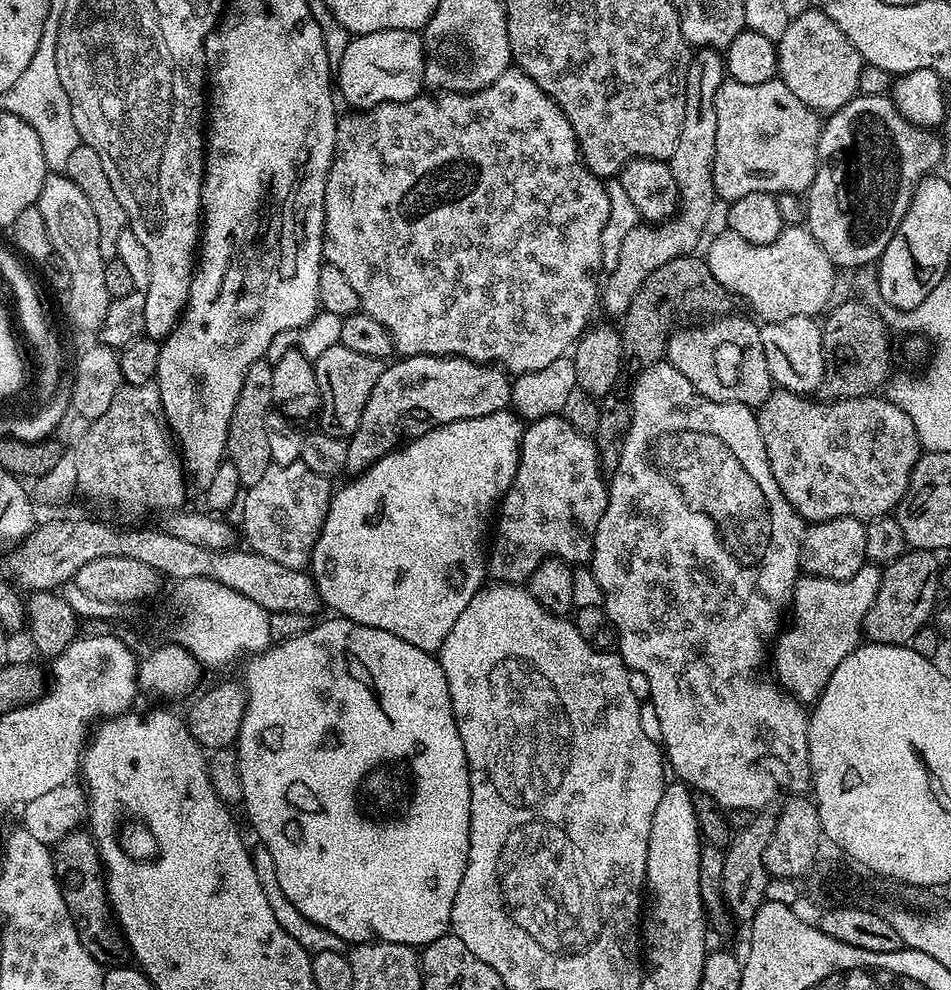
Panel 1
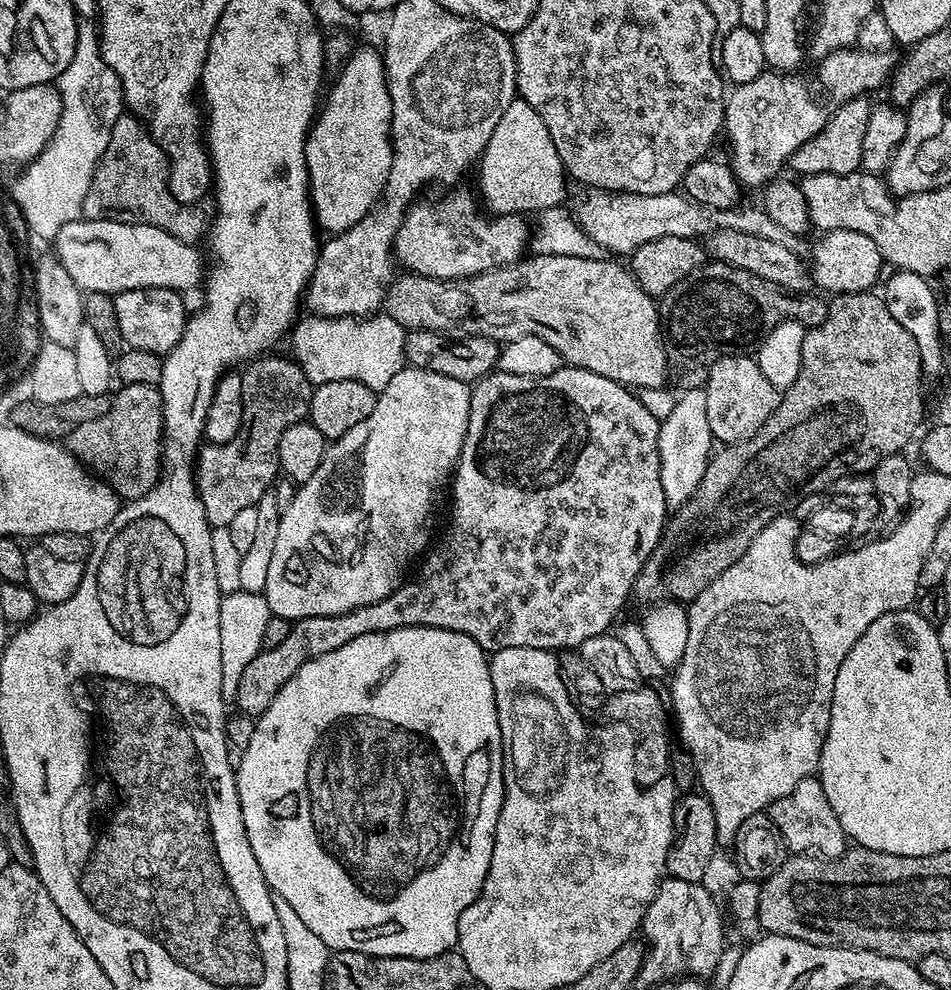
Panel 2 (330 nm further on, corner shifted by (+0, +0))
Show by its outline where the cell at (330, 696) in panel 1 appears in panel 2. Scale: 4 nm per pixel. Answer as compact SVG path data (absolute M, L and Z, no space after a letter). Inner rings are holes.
M395 628L395 629L394 629L394 630L390 630L390 631L389 631L389 632L371 632L371 633L370 633L370 634L362 634L362 635L361 635L361 636L359 636L359 637L358 637L358 638L354 638L354 642L346 642L346 646L338 646L338 650L330 650L330 654L322 654L322 655L321 655L321 656L319 656L319 657L318 657L318 658L314 658L314 659L313 659L313 660L308 660L308 661L307 661L307 662L306 662L306 663L305 663L305 664L304 664L304 665L302 665L302 666L301 666L301 667L300 667L300 668L299 668L299 669L298 669L298 671L297 671L297 672L295 672L295 673L294 673L294 674L293 674L293 675L292 675L292 677L291 677L291 678L290 678L290 682L286 682L286 683L285 683L285 684L284 684L284 685L283 685L283 686L282 686L282 690L278 690L278 694L277 694L277 695L276 695L276 697L275 697L275 698L274 698L274 702L270 702L270 706L269 706L269 707L268 707L268 708L267 708L267 710L266 710L266 711L264 711L264 712L263 712L263 714L262 714L262 715L261 715L261 716L259 716L259 717L258 717L258 719L257 719L257 720L256 720L256 725L255 725L255 726L254 726L254 734L253 734L253 735L252 735L252 737L250 737L250 746L246 746L246 747L245 747L245 748L243 748L243 749L242 749L242 755L241 755L241 757L240 757L240 765L239 765L239 767L237 767L237 768L236 768L236 769L235 769L235 774L236 774L236 789L237 789L237 790L238 790L238 798L239 798L239 799L240 799L240 805L241 805L241 806L242 806L242 822L243 822L243 823L244 823L244 825L245 825L245 826L246 826L246 838L250 838L250 850L254 850L254 858L258 858L258 866L262 866L262 874L263 874L263 875L264 875L264 877L265 877L265 878L266 878L266 882L267 882L267 883L268 883L268 887L269 887L269 888L271 888L271 889L272 889L272 891L273 891L273 892L277 892L277 893L278 893L278 894L282 894L282 898L286 898L286 902L290 902L290 906L291 906L291 908L292 908L292 909L293 909L293 910L295 910L295 912L297 912L297 914L298 914L298 918L302 918L302 922L306 922L306 926L310 926L310 930L314 930L314 934L318 934L318 938L322 938L322 942L326 942L326 946L327 946L327 947L328 947L328 948L329 948L329 949L330 949L330 950L335 950L335 951L337 951L337 952L361 952L361 953L362 953L362 954L370 954L370 955L371 955L371 956L405 956L405 957L406 957L406 958L434 958L434 957L435 957L435 956L437 956L437 955L438 955L438 954L442 954L442 953L443 953L443 952L451 952L451 951L453 951L453 949L455 949L455 948L456 948L456 947L457 947L457 943L456 943L456 939L457 939L457 938L458 938L458 918L462 918L462 910L466 910L466 906L470 906L470 902L474 902L474 901L475 901L475 900L476 900L476 899L477 899L477 898L478 898L478 894L479 894L479 893L480 893L480 891L481 891L481 890L482 890L482 886L483 886L483 885L484 885L484 872L468 872L468 860L464 860L464 828L456 828L456 820L464 820L464 788L456 788L456 740L472 740L472 732L488 732L488 688L489 688L489 687L490 687L490 686L491 686L491 685L492 685L492 679L491 679L491 678L490 678L490 670L489 670L489 669L488 669L488 666L489 666L489 663L490 663L490 660L489 660L489 657L488 657L488 656L487 656L487 655L486 655L486 653L485 653L485 651L484 651L484 649L482 649L482 648L480 648L480 647L479 647L479 646L478 646L478 642L474 642L474 638L470 638L470 637L469 637L469 636L467 636L467 635L466 635L466 634L462 634L462 633L461 633L461 632L455 632L455 631L454 631L454 630L442 630L442 629L441 629L441 628Z

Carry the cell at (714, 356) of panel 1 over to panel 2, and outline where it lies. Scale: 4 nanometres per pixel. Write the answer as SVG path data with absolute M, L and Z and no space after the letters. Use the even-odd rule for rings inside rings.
M748 354L724 356L716 361L707 369L703 388L713 441L724 446L738 444L754 435L780 404L781 393L767 380L766 374L762 374L755 359Z

